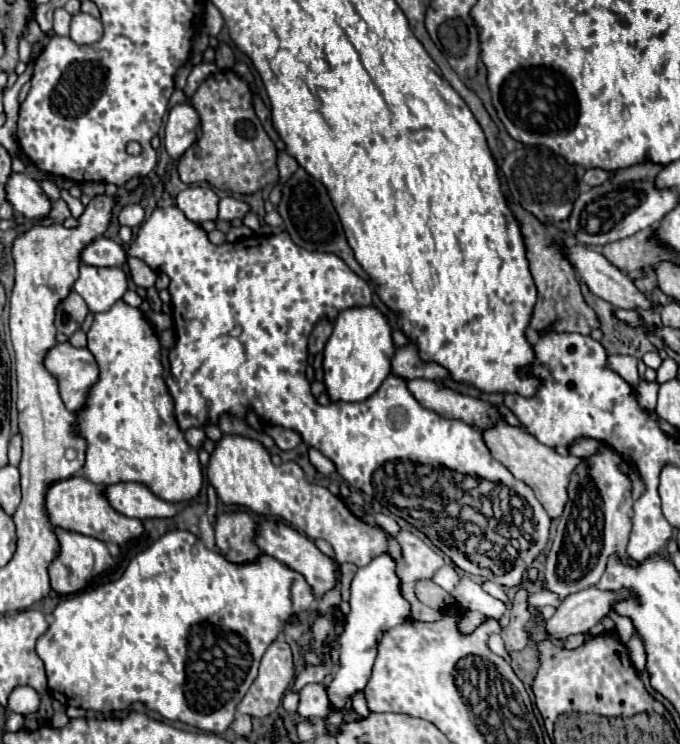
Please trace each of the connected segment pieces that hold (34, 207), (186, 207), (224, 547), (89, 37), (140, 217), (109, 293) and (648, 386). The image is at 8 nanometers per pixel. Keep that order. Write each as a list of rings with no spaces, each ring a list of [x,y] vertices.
[[[12,172],[6,182],[6,194],[12,208],[24,214],[28,220],[40,220],[50,212],[52,202],[46,198],[40,184],[28,174]]]
[[[191,185],[176,196],[178,208],[192,222],[216,220],[218,216],[218,196],[211,187]]]
[[[244,510],[218,514],[214,522],[216,546],[232,562],[254,560],[260,554],[254,544],[254,530],[256,524]]]
[[[76,12],[70,24],[70,38],[76,44],[94,44],[102,38],[102,22],[90,14]]]
[[[130,204],[130,206],[124,206],[120,216],[118,216],[118,222],[122,226],[140,226],[144,222],[144,208],[140,204]]]
[[[82,264],[74,290],[84,298],[88,308],[96,312],[110,310],[128,290],[128,276],[122,268],[96,268]]]
[[[640,378],[638,386],[636,386],[636,396],[638,402],[644,410],[654,412],[656,408],[656,392],[658,392],[658,382],[646,382],[644,378]]]

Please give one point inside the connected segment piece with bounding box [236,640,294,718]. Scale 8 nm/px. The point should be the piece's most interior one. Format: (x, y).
(276, 673)

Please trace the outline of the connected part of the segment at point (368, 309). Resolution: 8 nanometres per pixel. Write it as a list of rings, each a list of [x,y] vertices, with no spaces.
[[[374,304],[342,310],[324,348],[324,384],[330,398],[344,402],[366,400],[390,376],[394,350],[388,318]]]

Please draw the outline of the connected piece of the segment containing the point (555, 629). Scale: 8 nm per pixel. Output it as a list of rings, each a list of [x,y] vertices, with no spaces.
[[[596,588],[580,590],[566,596],[556,608],[556,614],[546,622],[548,638],[564,640],[572,634],[588,634],[588,630],[612,610],[612,604],[626,596],[626,590],[602,592]]]

